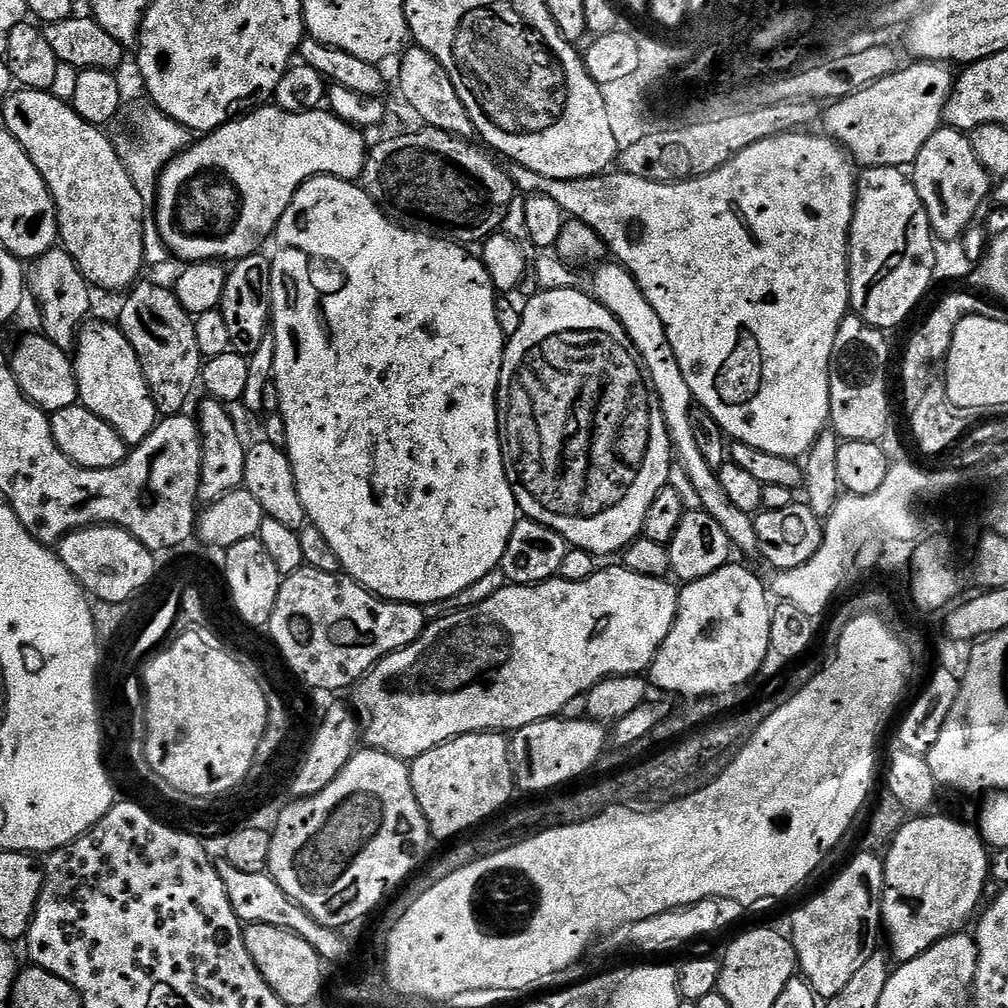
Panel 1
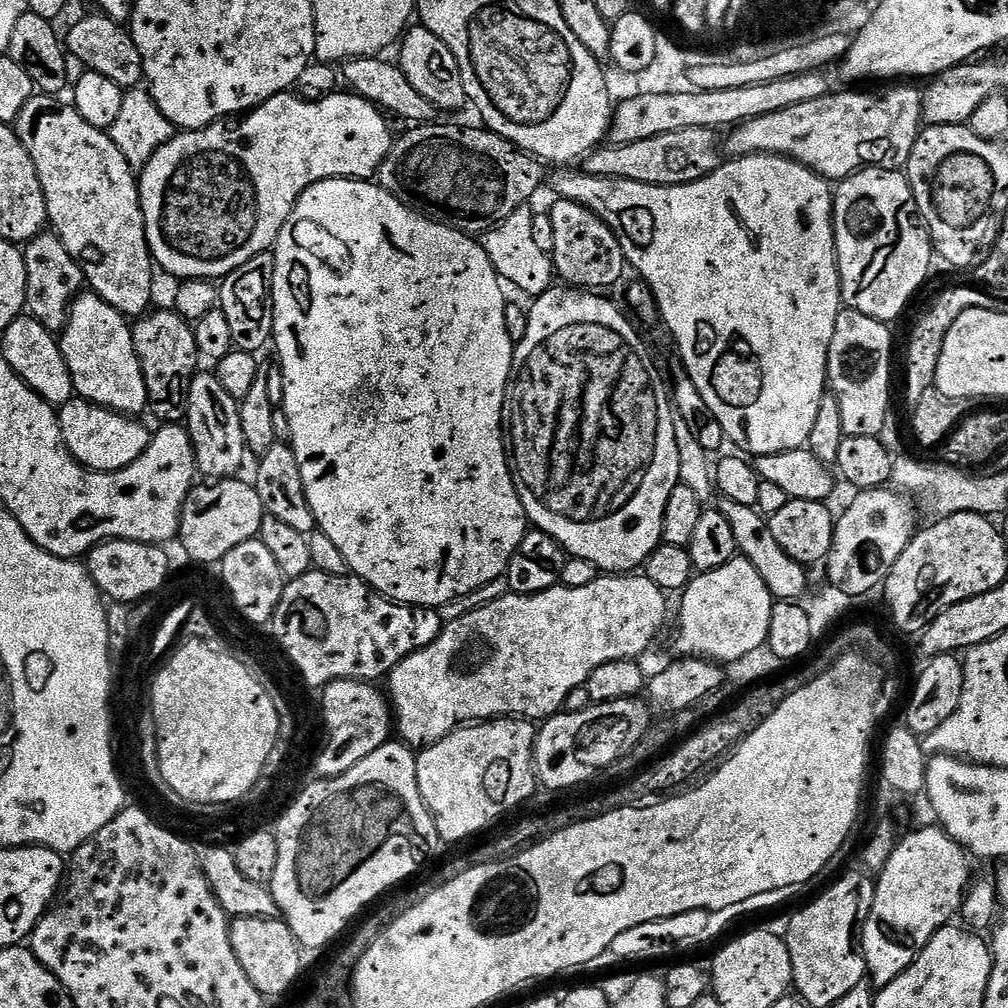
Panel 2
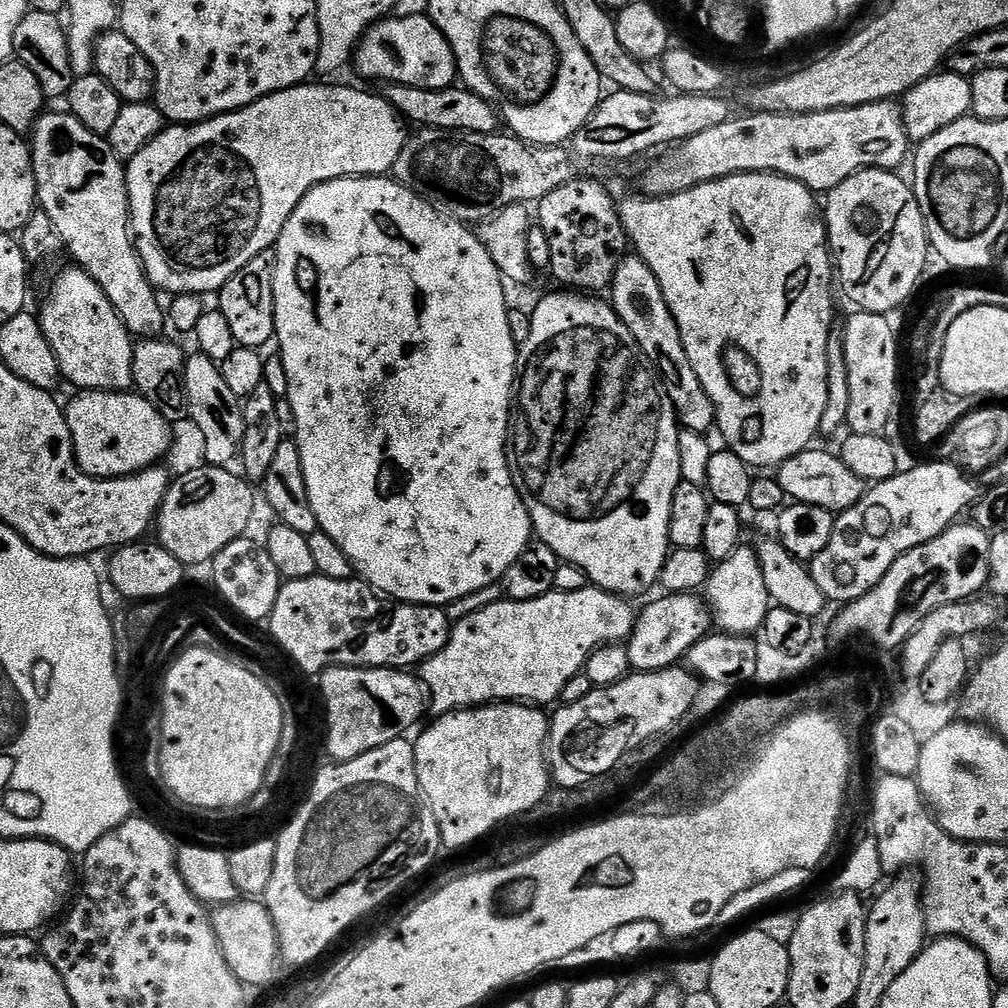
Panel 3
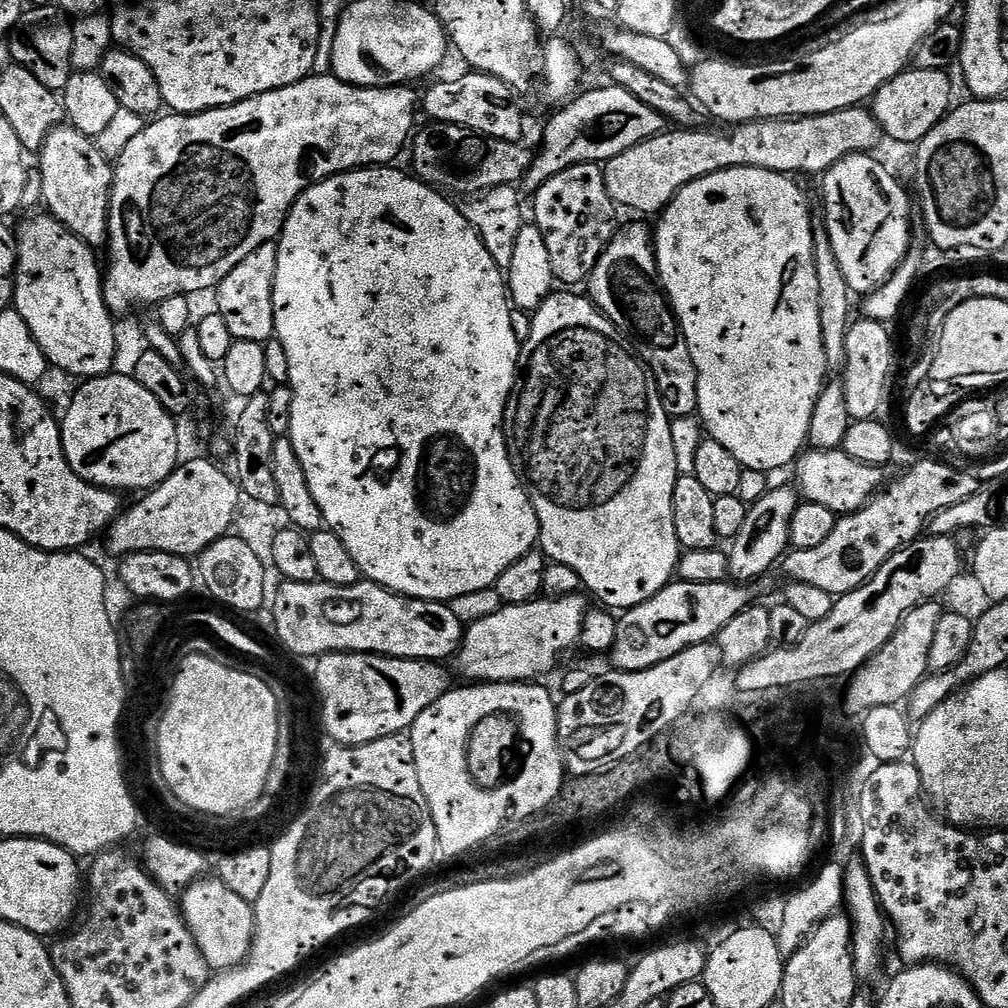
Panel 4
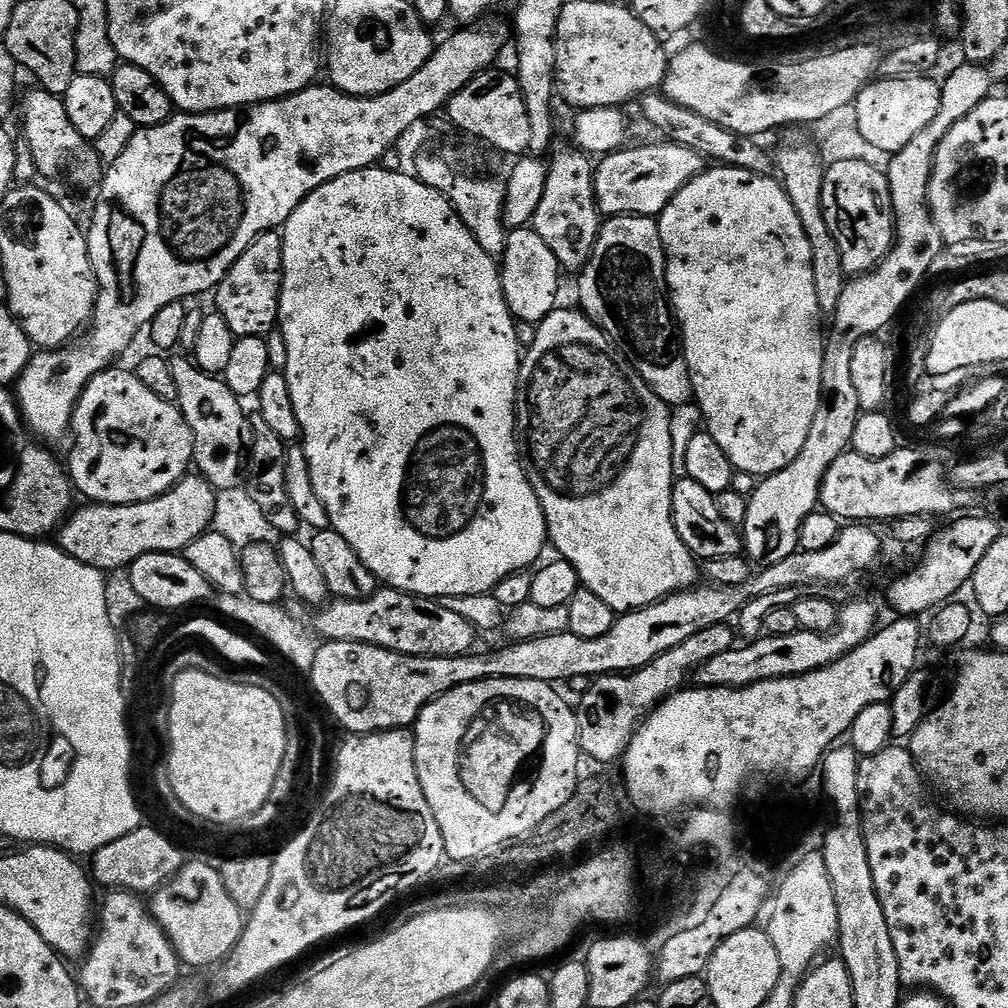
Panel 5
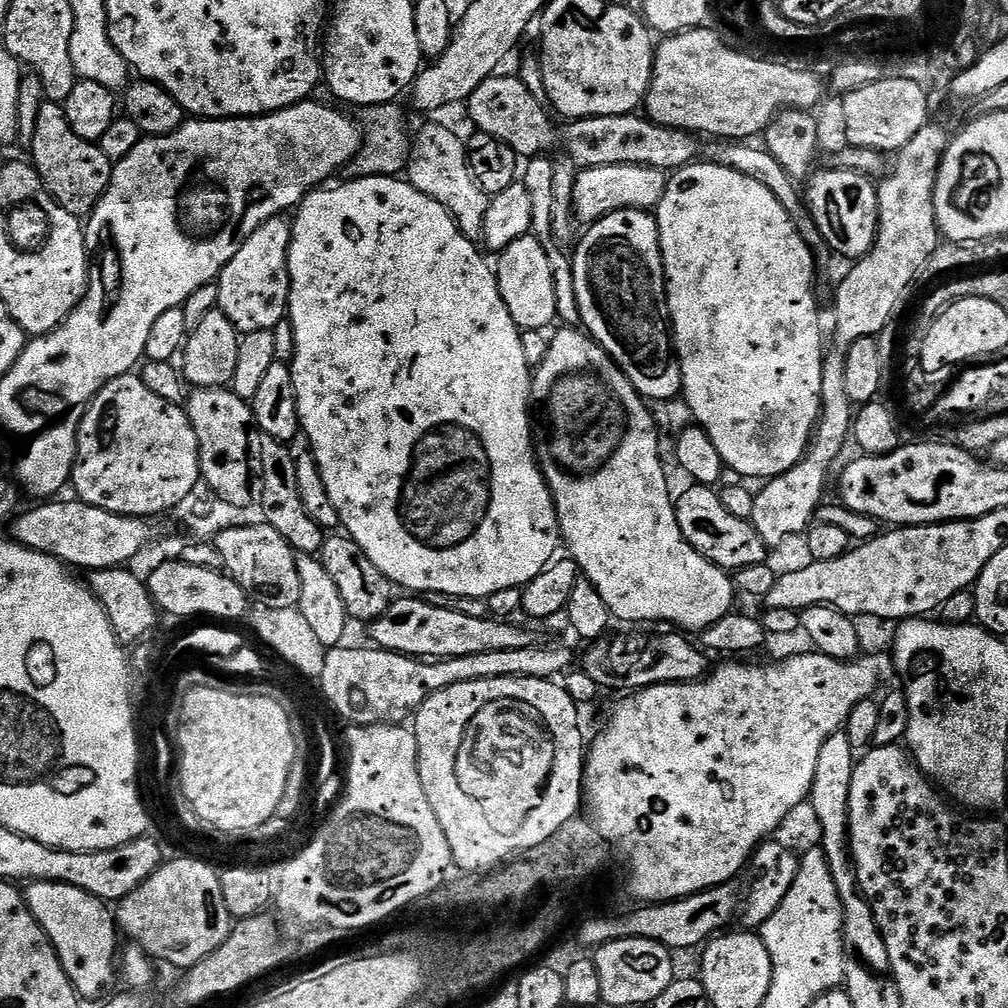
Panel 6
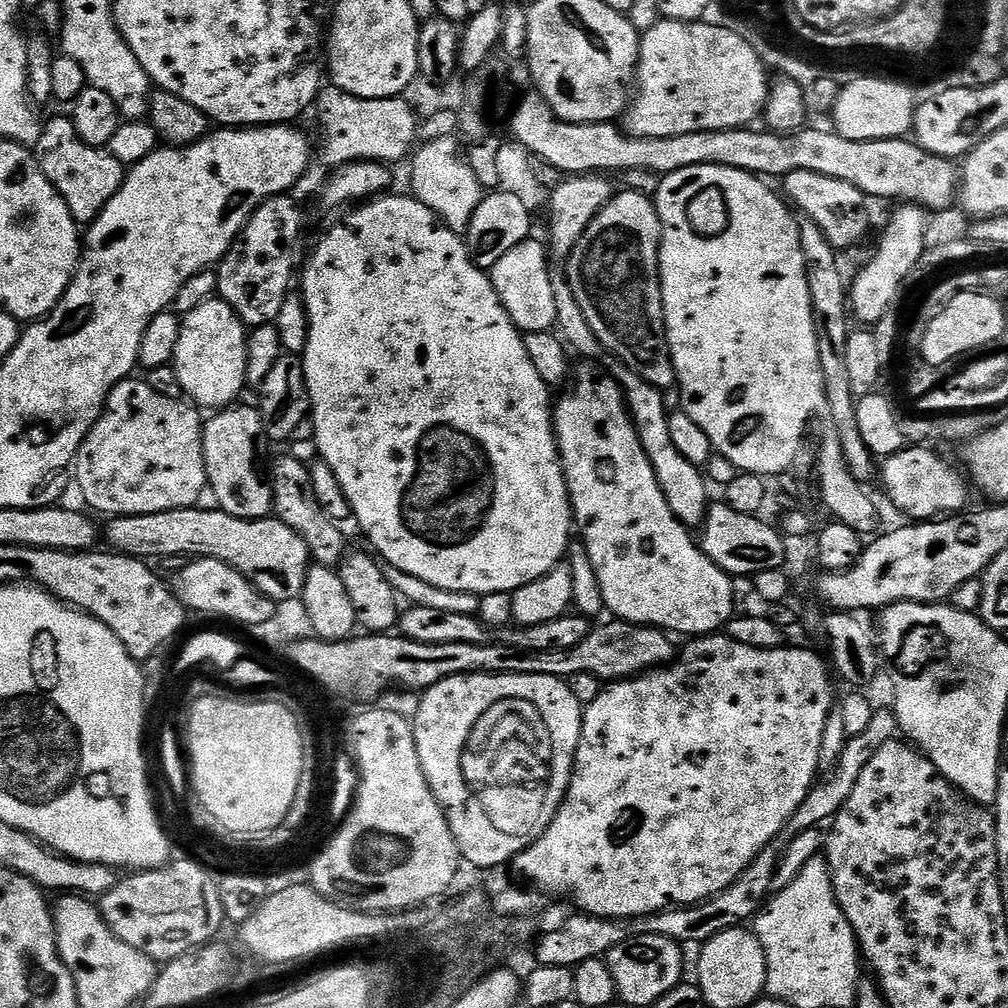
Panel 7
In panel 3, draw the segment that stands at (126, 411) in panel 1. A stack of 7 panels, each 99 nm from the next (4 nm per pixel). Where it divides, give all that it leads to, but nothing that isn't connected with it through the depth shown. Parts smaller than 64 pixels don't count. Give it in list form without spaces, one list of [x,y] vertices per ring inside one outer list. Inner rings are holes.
[[[71,266],[72,268],[64,268],[56,276],[56,281],[52,284],[52,289],[48,292],[48,301],[41,306],[38,311],[38,319],[42,330],[46,334],[46,342],[50,342],[50,350],[54,350],[54,358],[58,358],[58,366],[60,367],[60,375],[65,381],[76,387],[76,390],[111,390],[114,392],[123,392],[133,387],[132,382],[132,349],[134,347],[133,337],[130,335],[127,326],[122,322],[122,318],[114,310],[114,306],[110,302],[110,298],[106,298],[106,294],[102,290],[102,286],[98,282],[94,282],[94,278],[90,274],[86,274],[83,268],[79,266]]]

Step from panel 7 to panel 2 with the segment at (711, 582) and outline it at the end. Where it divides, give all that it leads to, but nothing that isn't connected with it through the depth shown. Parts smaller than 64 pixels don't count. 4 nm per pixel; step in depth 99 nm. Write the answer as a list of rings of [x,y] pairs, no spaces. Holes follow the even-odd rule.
[[[553,286],[548,292],[535,297],[527,309],[528,325],[526,334],[515,345],[512,353],[512,373],[508,379],[506,412],[510,417],[510,456],[514,461],[512,481],[516,484],[518,498],[522,502],[529,521],[539,531],[550,534],[564,547],[569,557],[577,556],[593,564],[604,574],[632,574],[643,569],[644,563],[654,554],[654,550],[664,539],[662,522],[666,514],[666,502],[674,486],[681,484],[679,476],[678,442],[675,432],[678,427],[674,415],[674,404],[669,389],[664,389],[664,380],[656,369],[656,360],[650,349],[644,345],[636,328],[607,300],[607,295],[592,290],[581,290],[571,286]]]

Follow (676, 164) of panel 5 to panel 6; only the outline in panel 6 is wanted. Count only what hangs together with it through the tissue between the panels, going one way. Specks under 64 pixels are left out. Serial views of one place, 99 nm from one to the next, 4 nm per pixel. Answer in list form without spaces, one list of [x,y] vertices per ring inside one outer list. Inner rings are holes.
[[[615,164],[582,168],[576,173],[572,206],[575,219],[591,225],[604,216],[620,212],[623,208],[655,209],[668,185],[665,169],[641,164]]]

